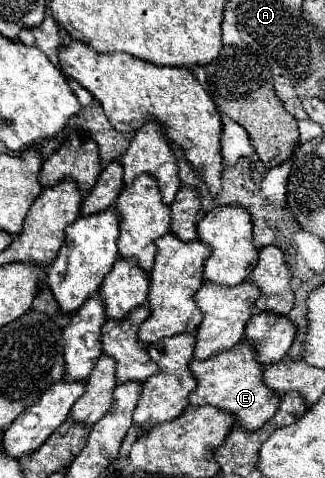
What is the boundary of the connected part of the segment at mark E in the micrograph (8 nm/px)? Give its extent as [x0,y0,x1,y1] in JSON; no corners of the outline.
[188,340,280,430]

